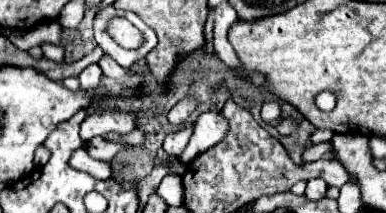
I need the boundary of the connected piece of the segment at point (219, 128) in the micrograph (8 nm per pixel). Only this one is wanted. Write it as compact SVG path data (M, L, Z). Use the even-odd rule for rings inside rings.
M208 111L202 113L196 121L194 127L194 135L190 137L188 147L182 151L182 155L178 157L184 165L188 165L190 161L194 161L200 153L208 151L210 147L214 147L218 143L218 139L222 139L228 131L228 123L226 119L220 115L220 111Z

